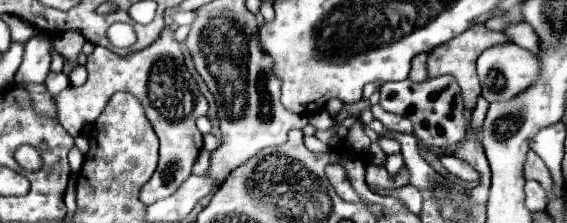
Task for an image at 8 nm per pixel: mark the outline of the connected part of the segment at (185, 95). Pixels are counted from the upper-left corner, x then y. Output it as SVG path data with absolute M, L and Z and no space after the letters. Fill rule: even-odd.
M166 26L162 30L160 40L156 40L152 48L144 48L144 52L134 52L132 56L118 56L104 46L96 46L94 52L88 54L86 70L88 80L84 86L70 86L54 98L58 106L58 122L72 136L78 136L84 124L92 124L100 116L114 92L124 90L134 94L160 138L160 162L150 182L142 188L140 200L148 206L176 192L192 174L192 164L202 150L202 134L196 128L196 118L208 112L208 102L198 90L192 74L186 70L180 44L174 40L170 28Z

